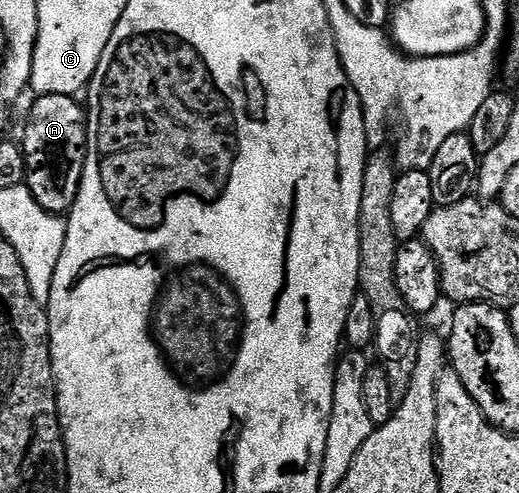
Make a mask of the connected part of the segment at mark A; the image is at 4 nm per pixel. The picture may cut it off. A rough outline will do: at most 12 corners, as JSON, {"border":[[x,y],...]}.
{"border":[[72,95],[33,100],[25,186],[65,216],[86,164],[87,112]]}

